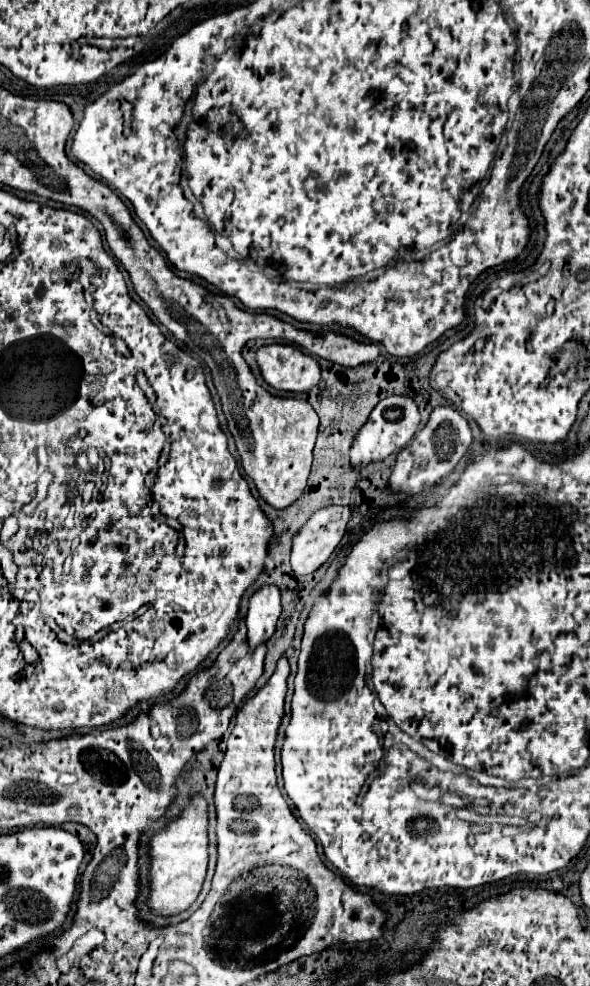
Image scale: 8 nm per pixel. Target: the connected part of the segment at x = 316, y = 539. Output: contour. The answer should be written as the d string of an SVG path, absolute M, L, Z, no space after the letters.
M327 506L317 510L293 538L291 566L297 574L313 574L345 535L351 506Z

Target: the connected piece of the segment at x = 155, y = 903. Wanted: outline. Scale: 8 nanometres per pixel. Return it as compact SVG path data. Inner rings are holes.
M195 796L183 814L149 842L151 854L151 900L149 906L163 916L187 910L197 898L207 870L207 802Z

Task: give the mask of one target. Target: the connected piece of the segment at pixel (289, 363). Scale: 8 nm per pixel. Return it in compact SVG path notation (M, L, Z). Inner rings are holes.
M287 344L261 346L257 352L257 364L265 382L283 392L311 390L321 378L317 360Z

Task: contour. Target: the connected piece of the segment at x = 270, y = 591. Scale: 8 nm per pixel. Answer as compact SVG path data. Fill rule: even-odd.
M263 586L251 596L249 612L245 616L245 624L249 630L247 642L251 650L255 650L261 644L267 644L267 640L275 634L279 614L281 614L281 602L277 586Z

